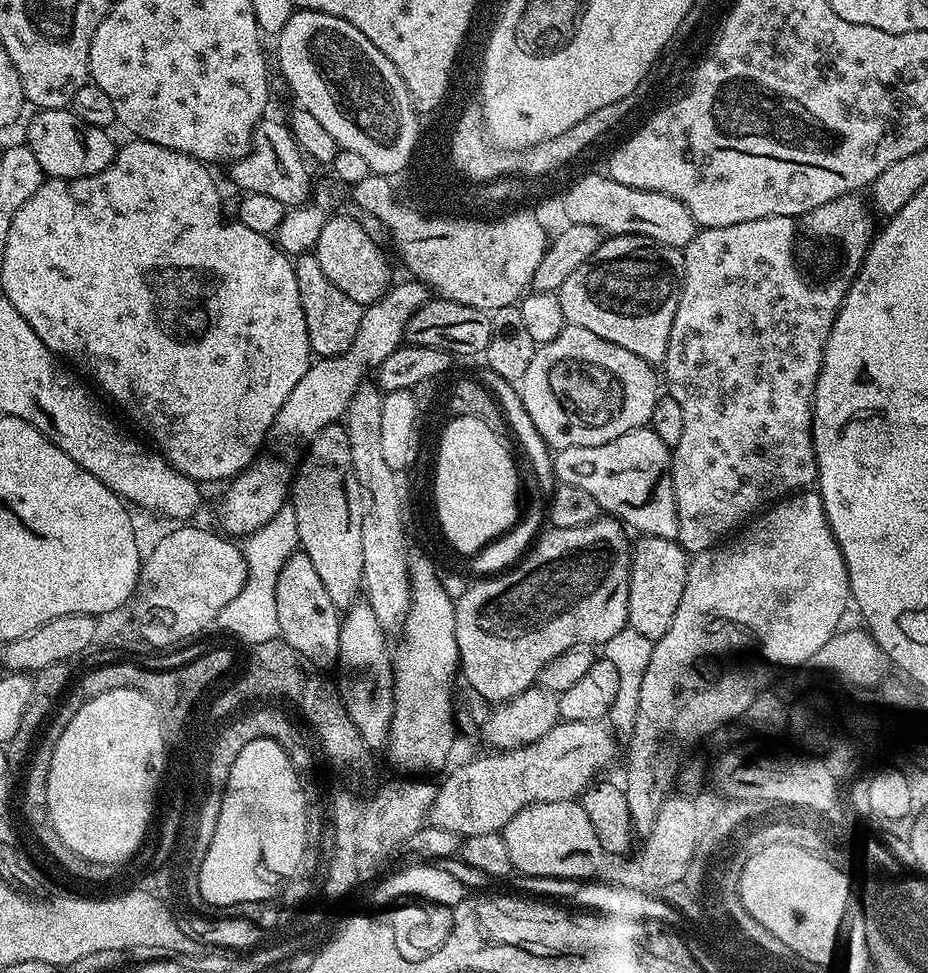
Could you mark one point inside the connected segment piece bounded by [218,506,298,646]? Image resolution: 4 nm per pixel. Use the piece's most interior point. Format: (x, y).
(253, 617)

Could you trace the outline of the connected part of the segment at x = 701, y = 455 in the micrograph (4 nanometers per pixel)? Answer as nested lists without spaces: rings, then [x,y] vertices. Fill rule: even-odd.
[[[839,196],[805,212],[799,220],[795,216],[767,216],[734,226],[700,228],[682,249],[684,275],[678,310],[674,310],[674,323],[670,326],[662,380],[668,383],[667,395],[682,406],[686,418],[682,442],[671,453],[674,502],[678,510],[676,540],[689,554],[705,552],[735,533],[765,506],[817,483],[812,399],[832,323],[852,283],[840,276],[840,284],[808,288],[796,276],[796,224],[817,242],[831,242],[848,252],[848,268],[844,272],[855,278],[874,235],[873,213],[869,201],[862,197]]]

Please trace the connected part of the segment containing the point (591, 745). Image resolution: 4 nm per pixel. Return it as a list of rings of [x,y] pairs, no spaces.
[[[558,722],[538,742],[530,742],[521,748],[496,750],[492,756],[480,756],[461,768],[456,768],[444,781],[439,781],[436,797],[428,811],[427,823],[438,830],[450,830],[461,838],[474,834],[503,833],[506,822],[531,804],[538,802],[562,802],[576,800],[596,776],[616,756],[617,737],[607,723],[594,722]]]

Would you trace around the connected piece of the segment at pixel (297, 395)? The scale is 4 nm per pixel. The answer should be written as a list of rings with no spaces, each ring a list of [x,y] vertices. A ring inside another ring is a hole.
[[[408,278],[405,281],[405,284],[400,284],[397,288],[396,285],[389,287],[384,295],[364,308],[362,322],[358,326],[358,334],[352,345],[343,354],[340,356],[322,356],[309,363],[306,374],[302,374],[302,378],[298,378],[298,386],[294,386],[294,390],[290,390],[290,398],[286,398],[286,402],[282,402],[282,410],[278,410],[278,414],[274,418],[270,433],[273,441],[276,439],[281,440],[284,444],[301,443],[300,445],[303,445],[305,442],[314,439],[327,424],[334,424],[345,419],[345,412],[350,406],[351,399],[354,398],[355,391],[358,390],[360,384],[365,383],[367,376],[364,375],[367,372],[369,375],[373,366],[381,364],[394,349],[401,347],[410,318],[430,299],[429,289],[419,280]]]

